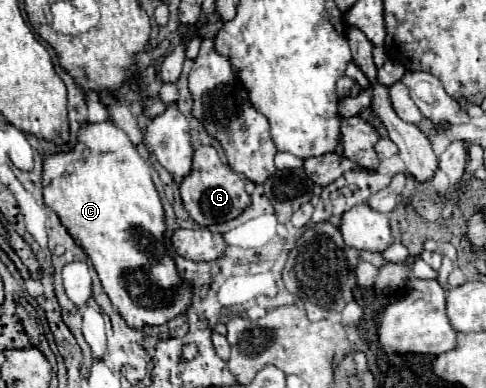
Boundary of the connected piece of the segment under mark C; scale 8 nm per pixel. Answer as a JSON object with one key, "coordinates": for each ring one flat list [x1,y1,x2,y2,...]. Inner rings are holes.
{"coordinates":[[114,123,82,125,78,145,72,153,58,153,44,159,44,203,60,217,72,239,84,249,96,269,112,307,122,315,128,327,142,329,168,323,184,313,184,303,190,303,194,287,184,281,174,259,164,247,166,217,160,195,152,183,150,165,138,155,128,135]]}

